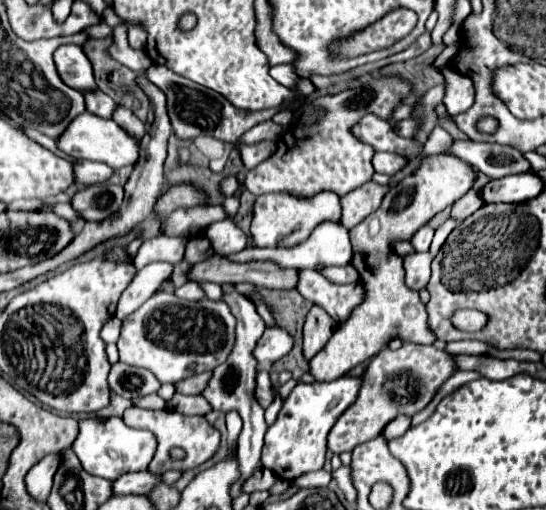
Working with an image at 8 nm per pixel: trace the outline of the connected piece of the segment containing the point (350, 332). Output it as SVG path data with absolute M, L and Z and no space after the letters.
M435 154L423 158L421 166L397 182L381 202L381 208L367 216L361 224L349 230L353 244L351 264L357 268L367 290L365 302L353 310L347 322L339 324L333 338L309 361L309 372L316 381L331 382L367 358L375 356L393 338L415 344L433 344L435 336L427 328L425 304L415 290L405 286L403 258L393 252L393 240L411 240L411 236L427 224L437 212L453 206L465 196L477 180L477 172L463 160L449 154Z

